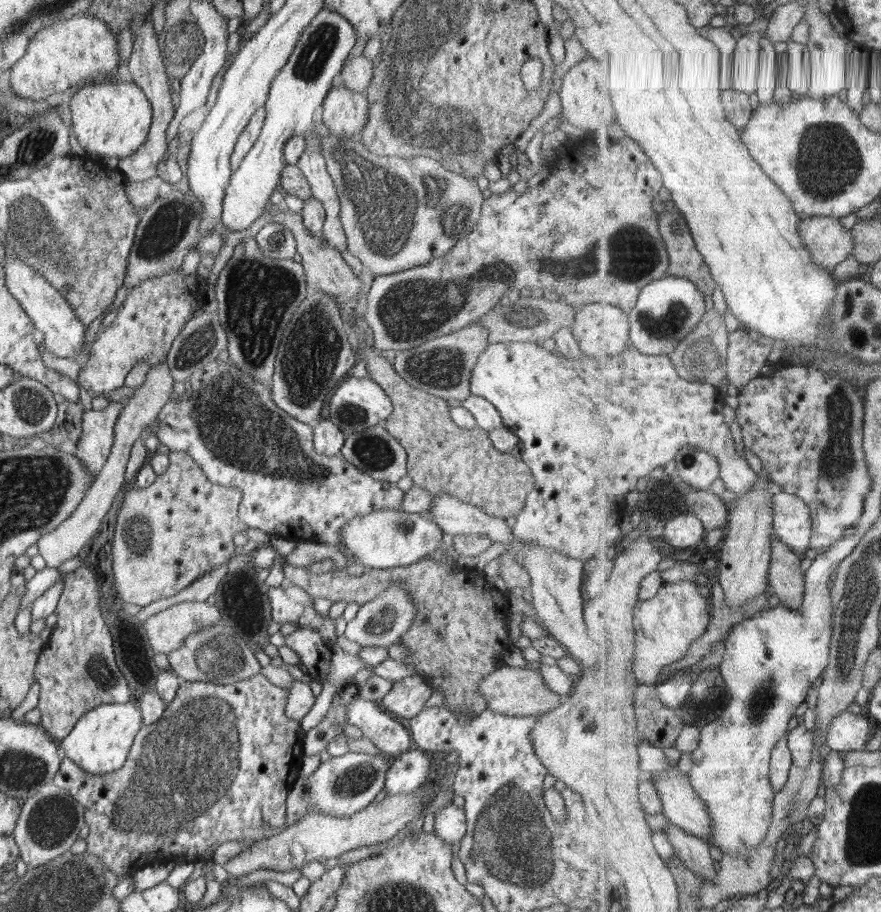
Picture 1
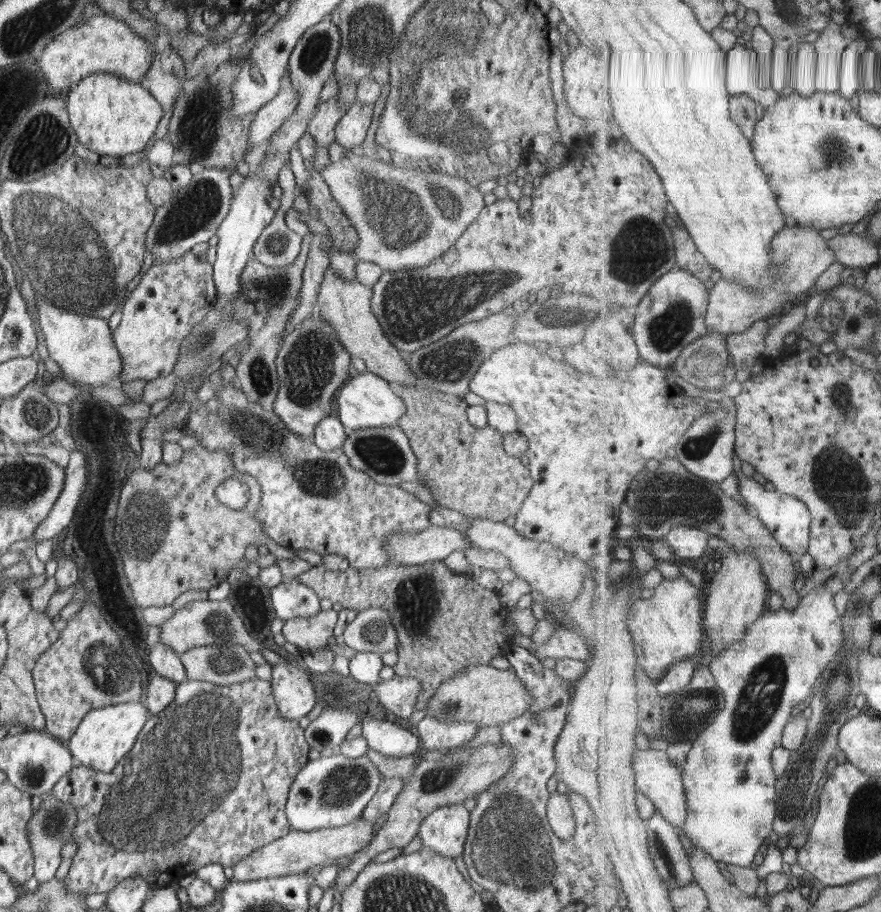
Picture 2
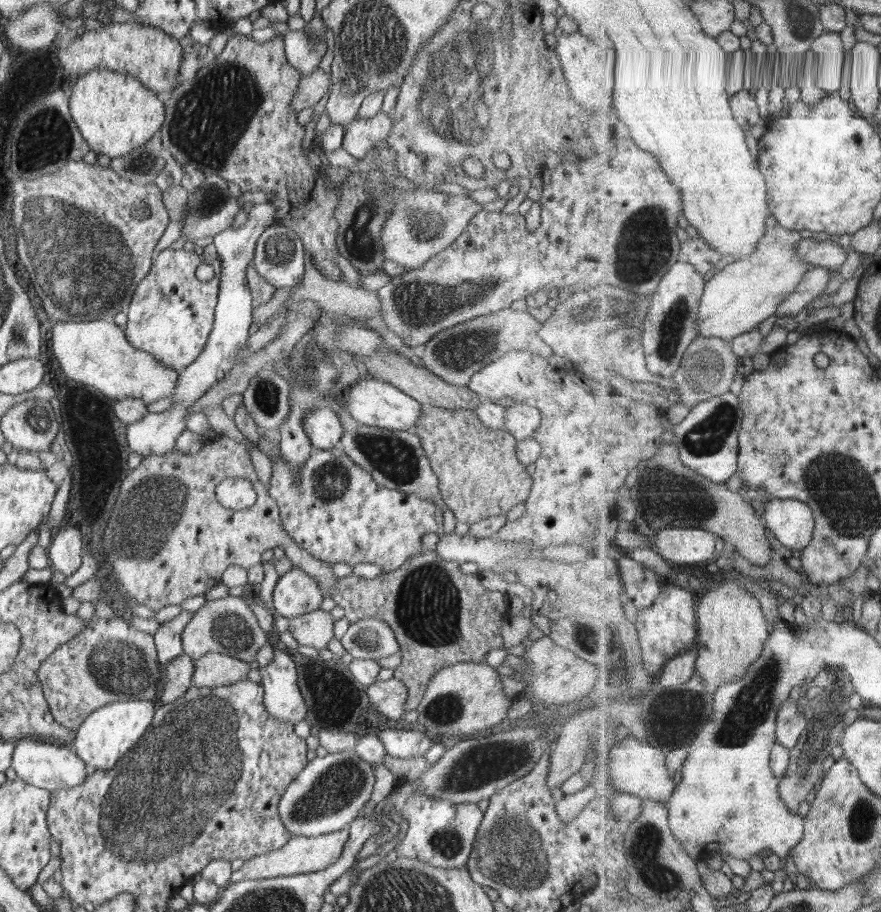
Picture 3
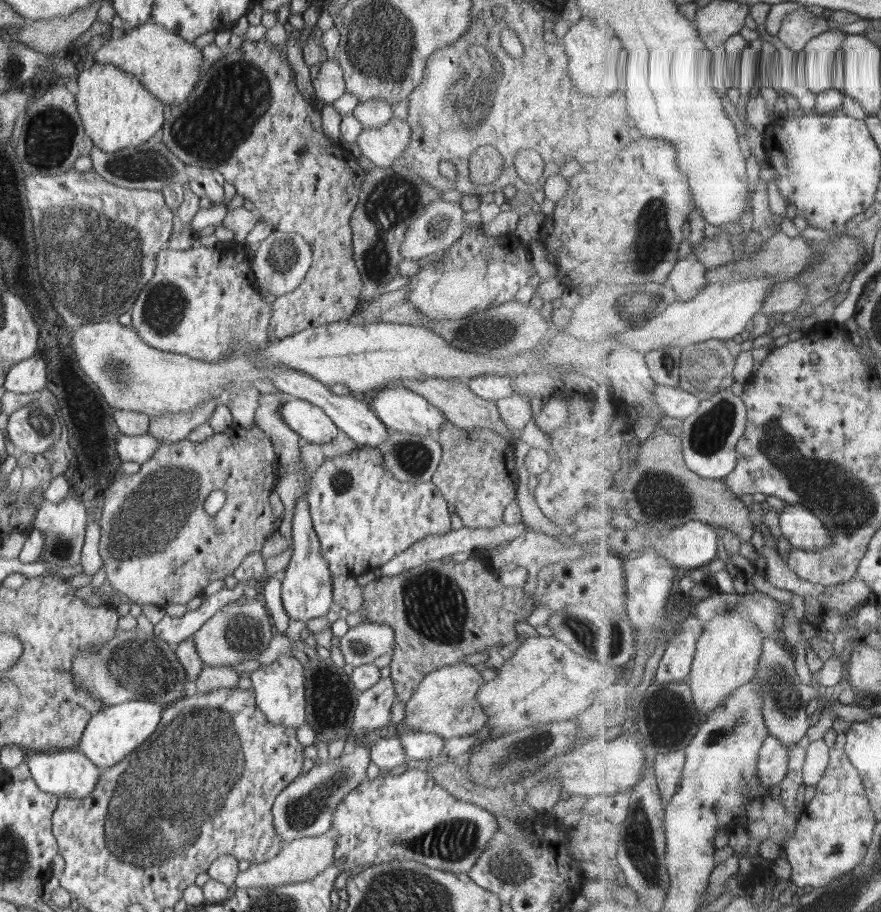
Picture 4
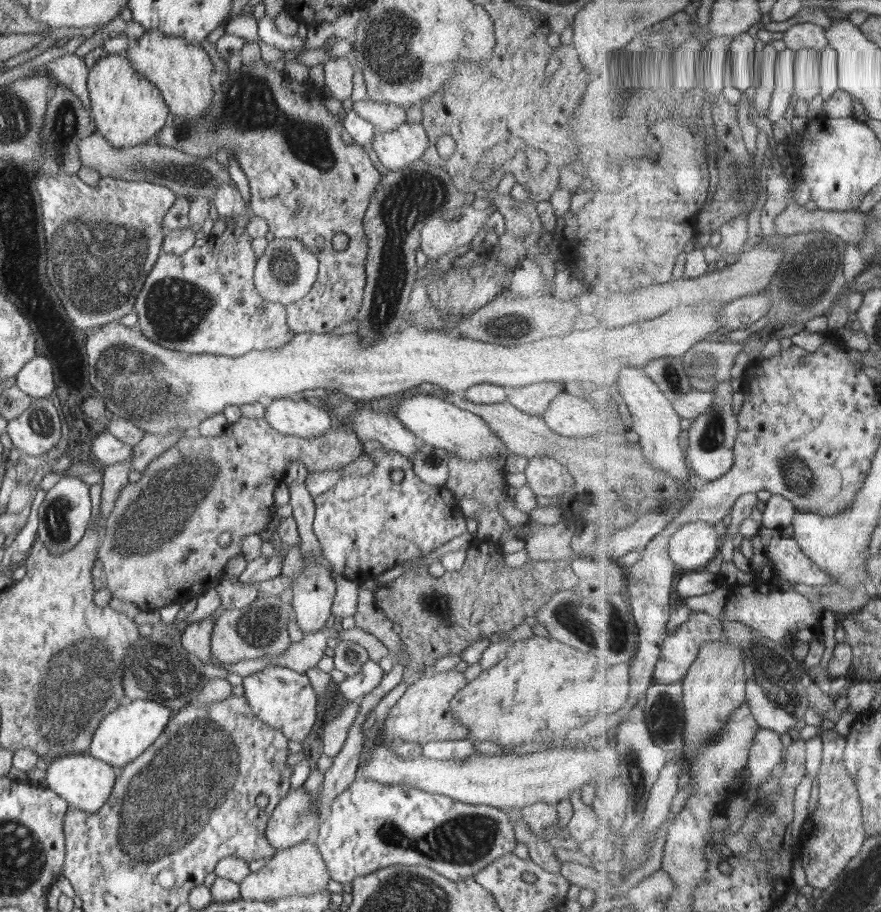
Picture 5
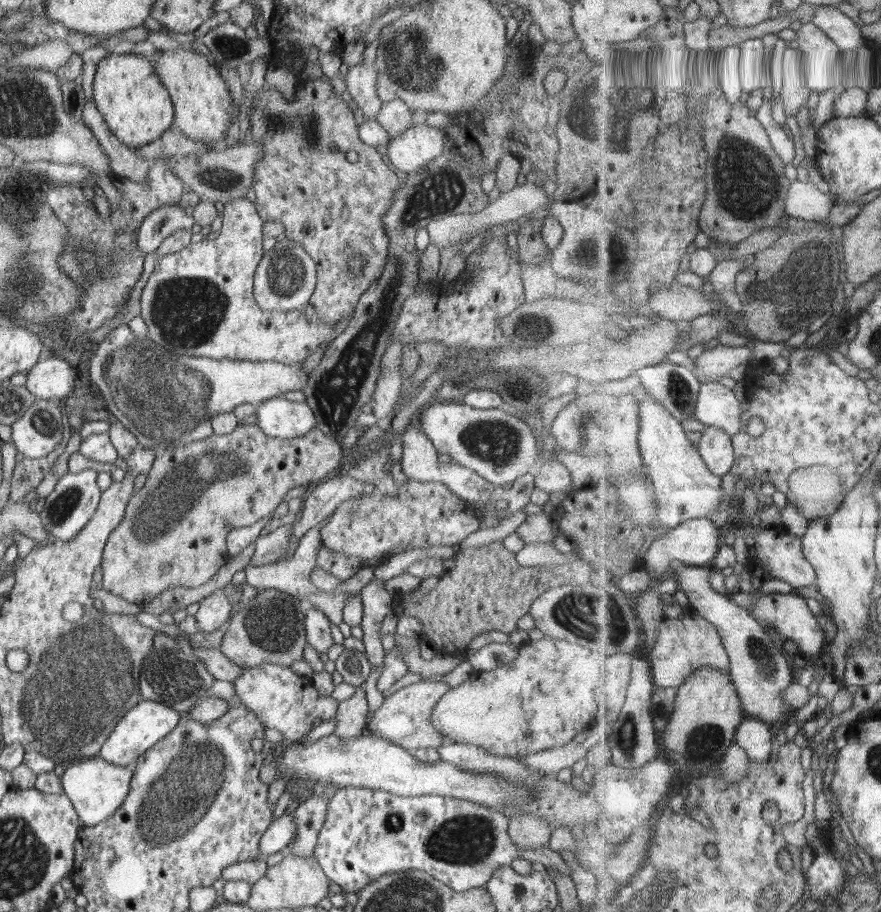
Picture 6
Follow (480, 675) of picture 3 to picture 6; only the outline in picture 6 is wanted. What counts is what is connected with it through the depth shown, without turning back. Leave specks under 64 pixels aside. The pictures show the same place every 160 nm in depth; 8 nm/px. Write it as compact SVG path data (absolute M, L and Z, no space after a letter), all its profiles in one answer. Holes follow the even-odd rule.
M429 678L400 688L396 692L387 695L382 705L375 712L370 710L366 733L391 740L394 744L408 751L438 749L446 742L443 734L433 727L431 714L438 700L449 690L448 683L434 681Z

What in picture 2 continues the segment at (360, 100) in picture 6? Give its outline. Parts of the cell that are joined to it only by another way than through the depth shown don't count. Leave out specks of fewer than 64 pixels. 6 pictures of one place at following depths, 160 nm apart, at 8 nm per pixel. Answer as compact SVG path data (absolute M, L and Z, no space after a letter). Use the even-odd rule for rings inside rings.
M284 81L278 94L259 108L251 124L248 148L268 140L280 125L293 115L300 100L299 92Z

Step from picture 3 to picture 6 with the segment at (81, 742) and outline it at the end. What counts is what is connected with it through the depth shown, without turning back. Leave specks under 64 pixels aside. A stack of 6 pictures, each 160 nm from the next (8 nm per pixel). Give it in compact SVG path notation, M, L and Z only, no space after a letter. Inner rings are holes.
M141 700L134 708L125 712L125 715L121 717L110 736L102 745L98 756L120 766L136 764L137 760L147 750L150 750L157 742L160 742L177 727L181 715L177 710L168 708L168 705Z

